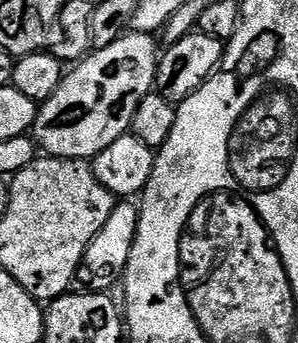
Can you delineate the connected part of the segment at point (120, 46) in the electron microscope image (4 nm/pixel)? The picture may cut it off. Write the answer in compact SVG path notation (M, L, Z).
M127 32L108 47L94 49L77 62L71 68L74 70L71 73L69 70L63 76L54 94L38 106L32 136L39 150L51 157L93 159L97 153L104 151L104 147L116 143L116 139L127 136L134 124L136 107L140 107L140 103L148 94L155 92L154 80L158 74L159 49L159 42L151 34Z

